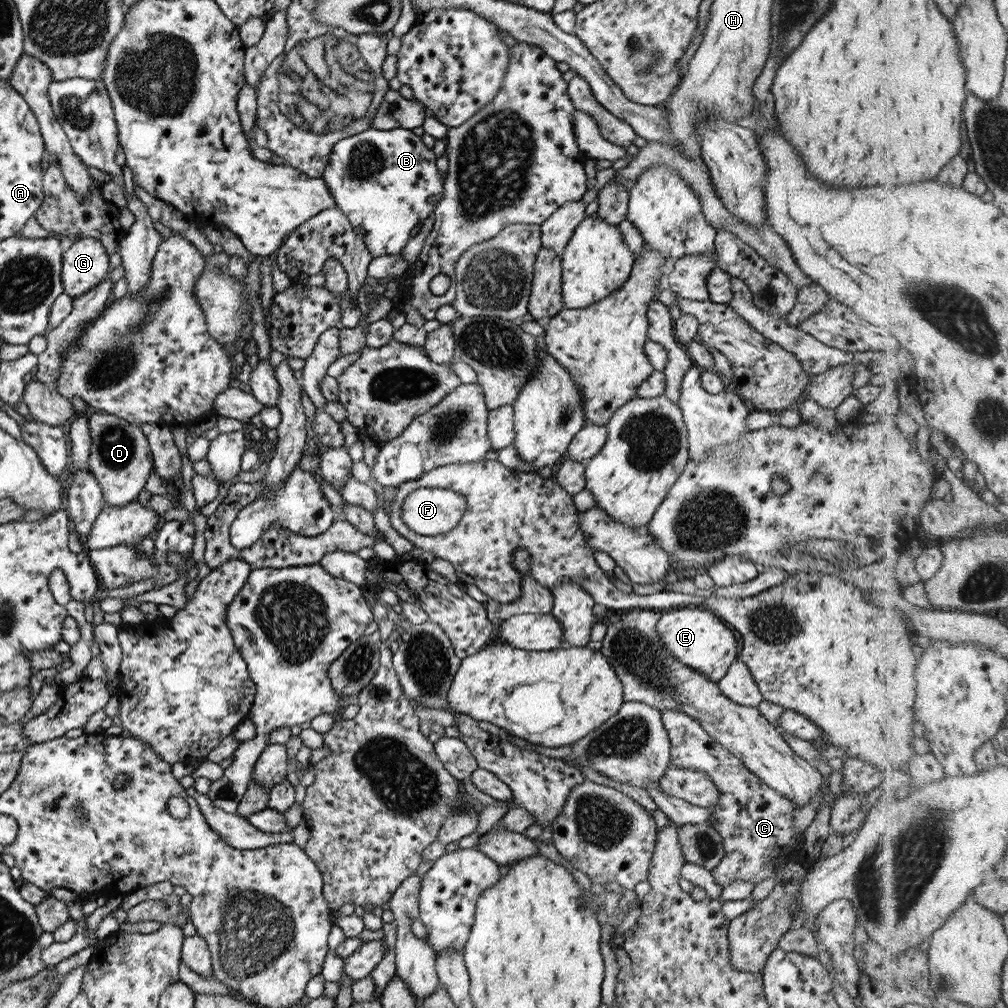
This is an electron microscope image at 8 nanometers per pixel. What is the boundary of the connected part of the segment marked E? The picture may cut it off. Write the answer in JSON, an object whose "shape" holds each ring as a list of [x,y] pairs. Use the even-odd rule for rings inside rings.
{"shape":[[[681,607],[664,610],[655,625],[663,650],[666,650],[687,668],[705,675],[710,681],[718,682],[737,656],[735,638],[729,628],[725,628],[720,617],[699,607]]]}

